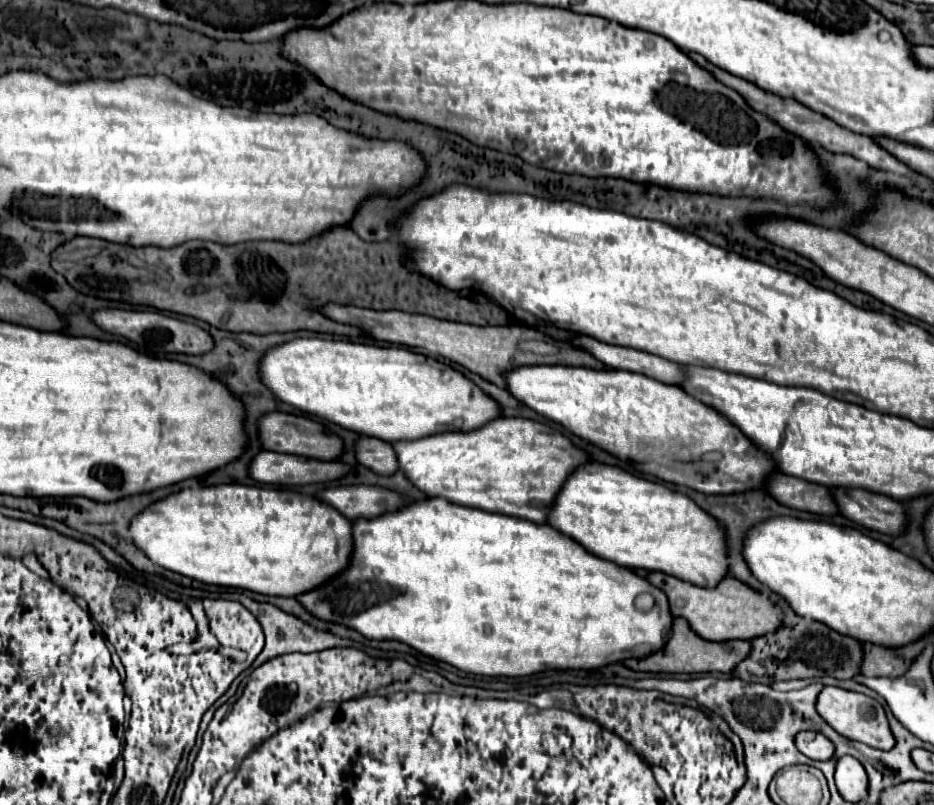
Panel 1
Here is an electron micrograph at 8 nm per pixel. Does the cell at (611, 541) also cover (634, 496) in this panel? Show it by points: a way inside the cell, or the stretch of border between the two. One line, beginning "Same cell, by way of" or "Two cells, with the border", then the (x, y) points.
Same cell, by way of (616, 534)

